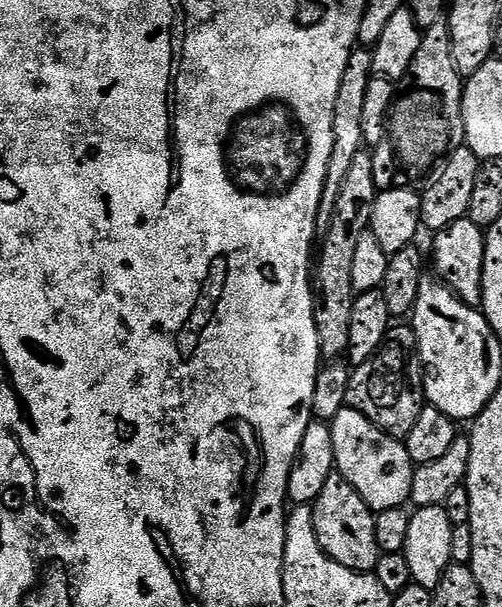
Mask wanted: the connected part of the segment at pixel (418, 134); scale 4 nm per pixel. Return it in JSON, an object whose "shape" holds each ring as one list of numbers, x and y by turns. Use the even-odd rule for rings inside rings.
{"shape":[[419,87,407,96,399,95,394,101,390,122,386,125,386,136,372,152,372,176,376,178,379,192,426,189,435,175,430,164,441,169,450,155,446,149,446,120,442,120,444,112,438,112,440,98,437,96,435,100,426,100,428,93,428,90]]}

